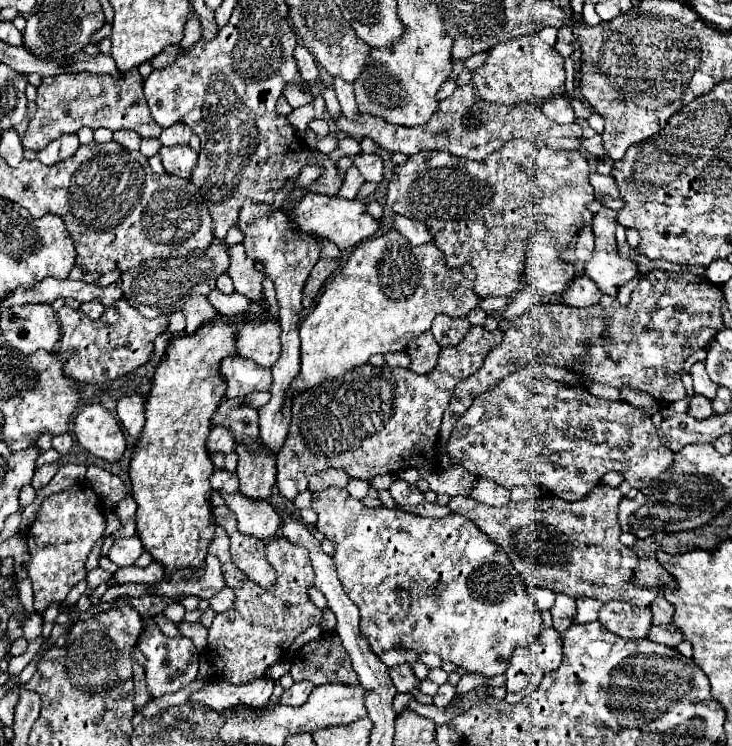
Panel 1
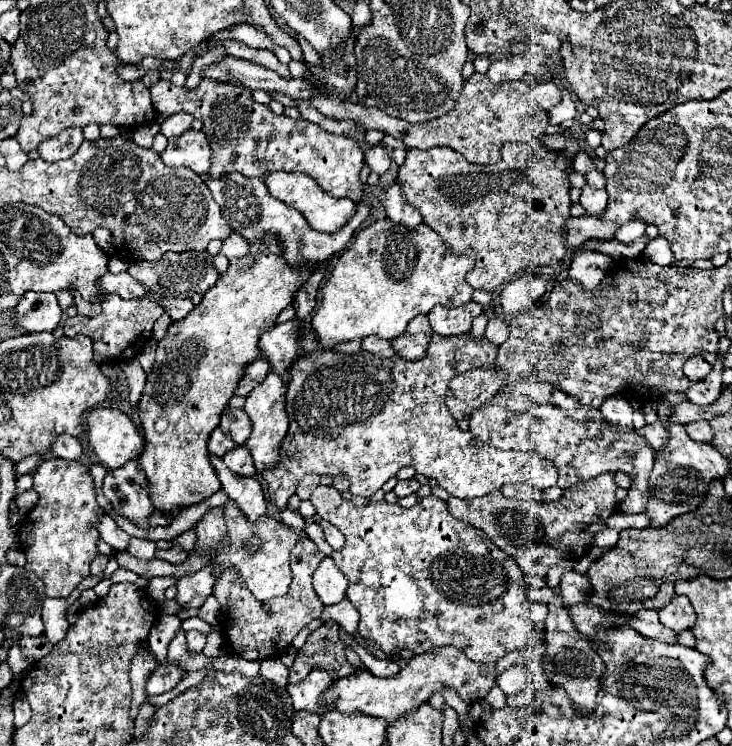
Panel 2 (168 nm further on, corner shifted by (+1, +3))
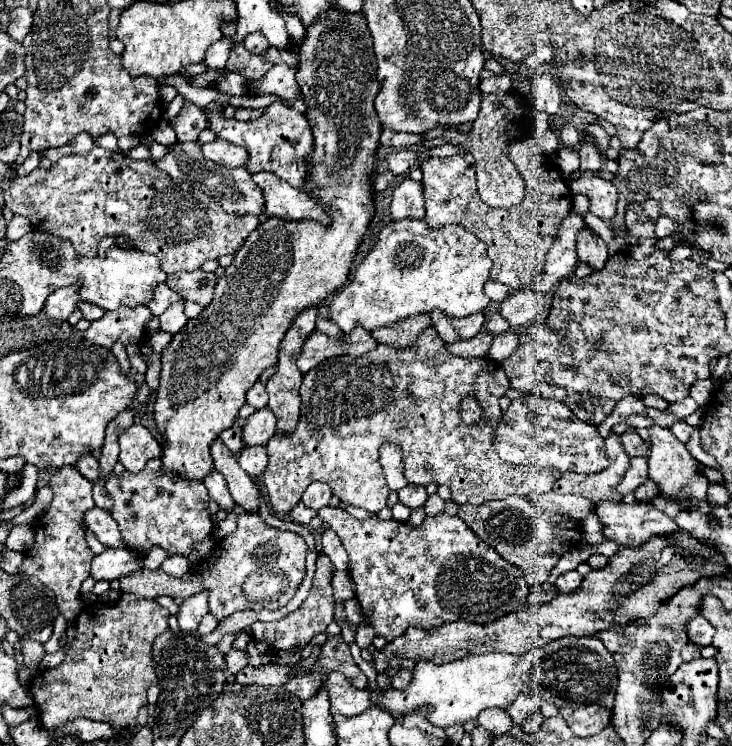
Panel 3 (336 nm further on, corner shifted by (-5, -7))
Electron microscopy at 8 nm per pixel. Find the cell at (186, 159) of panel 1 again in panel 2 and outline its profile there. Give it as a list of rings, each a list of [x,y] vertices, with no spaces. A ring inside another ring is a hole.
[[[188,130],[178,138],[170,138],[166,150],[160,154],[162,162],[170,168],[186,166],[196,174],[208,174],[210,170],[210,146],[204,132]]]

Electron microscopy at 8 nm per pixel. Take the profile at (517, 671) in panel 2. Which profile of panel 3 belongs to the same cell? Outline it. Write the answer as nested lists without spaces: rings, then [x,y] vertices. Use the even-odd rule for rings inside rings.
[[[518,696],[514,702],[512,702],[512,706],[508,706],[508,714],[510,714],[510,718],[514,720],[514,724],[518,724],[518,726],[522,726],[524,724],[524,720],[534,712],[534,710],[538,710],[540,708],[540,700],[536,700],[534,696]]]

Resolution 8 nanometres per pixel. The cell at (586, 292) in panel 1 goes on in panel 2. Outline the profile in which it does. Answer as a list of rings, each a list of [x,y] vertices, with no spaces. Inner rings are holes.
[[[580,252],[574,254],[572,266],[568,270],[568,278],[574,280],[584,290],[596,290],[602,282],[606,270],[612,266],[612,258],[602,252]]]

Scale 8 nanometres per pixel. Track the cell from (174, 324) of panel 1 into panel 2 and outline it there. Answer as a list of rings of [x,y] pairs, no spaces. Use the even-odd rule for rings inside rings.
[[[162,314],[162,316],[156,320],[156,324],[154,324],[154,338],[160,340],[160,338],[166,334],[166,330],[168,330],[170,324],[172,324],[172,318],[166,316],[166,314]]]

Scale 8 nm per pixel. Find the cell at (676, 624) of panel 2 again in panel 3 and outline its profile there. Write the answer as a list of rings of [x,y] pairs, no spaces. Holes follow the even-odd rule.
[[[696,616],[694,620],[688,622],[688,636],[690,636],[690,642],[694,642],[698,646],[708,646],[708,644],[712,644],[714,628],[704,616]]]

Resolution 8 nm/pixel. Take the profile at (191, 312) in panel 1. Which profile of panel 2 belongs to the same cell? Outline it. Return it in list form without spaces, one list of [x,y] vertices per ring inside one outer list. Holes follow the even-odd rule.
[[[168,298],[168,300],[162,302],[162,306],[164,306],[164,312],[166,312],[172,320],[184,320],[184,318],[192,312],[192,308],[194,308],[194,304],[192,304],[190,298],[186,298],[186,300]]]

